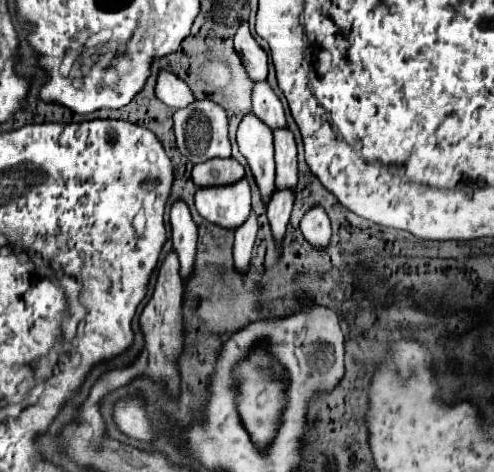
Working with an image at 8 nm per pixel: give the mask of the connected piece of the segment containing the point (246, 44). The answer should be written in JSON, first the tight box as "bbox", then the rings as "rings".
{"bbox":[234,23,268,83],"rings":[[[242,23],[234,35],[234,47],[236,53],[240,55],[248,77],[258,83],[258,81],[266,81],[268,77],[268,57],[266,51],[254,41],[254,37],[250,35],[248,23]]]}

